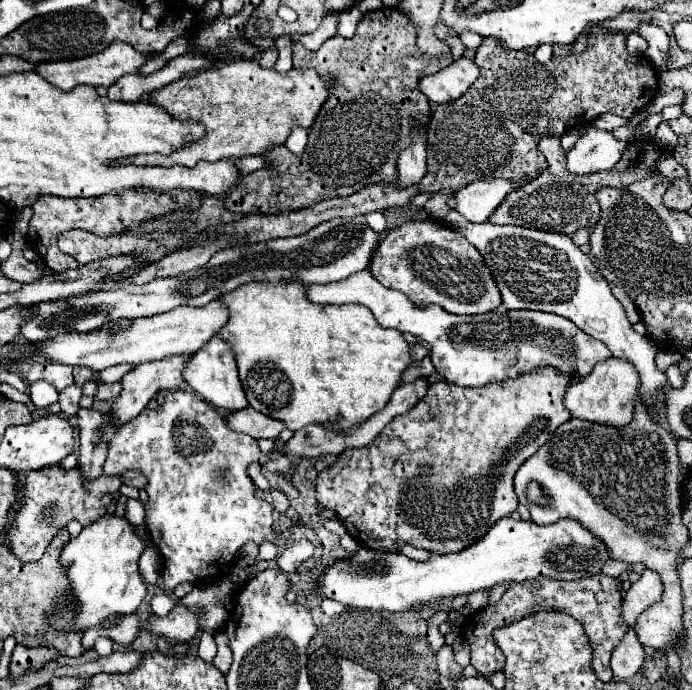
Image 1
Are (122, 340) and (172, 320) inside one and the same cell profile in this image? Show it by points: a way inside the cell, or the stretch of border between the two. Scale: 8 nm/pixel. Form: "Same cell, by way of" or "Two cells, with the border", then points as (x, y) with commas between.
Same cell, by way of (137, 334)

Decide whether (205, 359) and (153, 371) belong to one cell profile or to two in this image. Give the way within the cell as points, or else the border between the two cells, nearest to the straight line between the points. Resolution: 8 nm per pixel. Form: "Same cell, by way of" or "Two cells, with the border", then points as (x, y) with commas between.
Two cells, with the border (188, 389), (187, 382), (184, 378), (184, 370), (187, 366), (187, 363), (189, 363), (189, 361), (191, 360), (192, 354)

